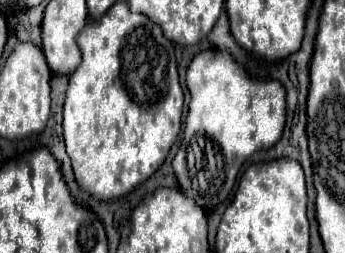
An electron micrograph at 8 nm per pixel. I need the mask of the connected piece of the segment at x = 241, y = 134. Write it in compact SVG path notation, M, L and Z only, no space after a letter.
M211 48L197 54L187 68L191 94L183 140L173 170L185 196L209 210L231 192L243 162L257 150L271 148L285 126L285 88L277 80L255 80L227 50Z

